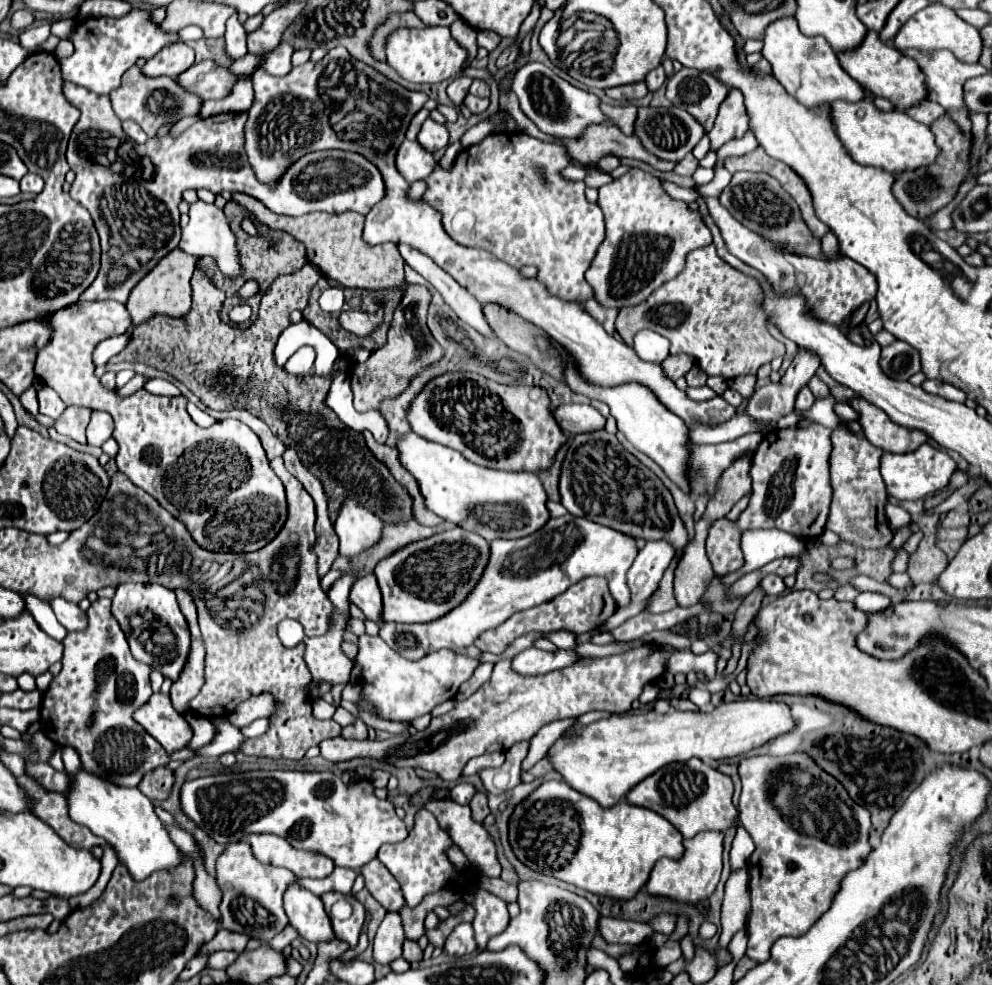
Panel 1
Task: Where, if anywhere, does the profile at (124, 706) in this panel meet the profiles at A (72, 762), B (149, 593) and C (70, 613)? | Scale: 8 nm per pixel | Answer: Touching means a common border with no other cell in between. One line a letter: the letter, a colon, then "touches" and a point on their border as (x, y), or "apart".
A: touches (77, 753)
B: touches (126, 638)
C: touches (84, 625)

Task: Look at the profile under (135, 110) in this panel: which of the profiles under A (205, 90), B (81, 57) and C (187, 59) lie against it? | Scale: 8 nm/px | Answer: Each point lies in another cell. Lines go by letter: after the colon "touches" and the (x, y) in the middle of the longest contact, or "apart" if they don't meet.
A: touches (188, 91)
B: touches (120, 80)
C: touches (155, 77)

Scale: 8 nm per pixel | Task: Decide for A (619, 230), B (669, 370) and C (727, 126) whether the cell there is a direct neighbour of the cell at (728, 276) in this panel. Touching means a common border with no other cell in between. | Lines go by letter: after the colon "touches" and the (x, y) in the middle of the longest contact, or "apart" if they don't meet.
A: touches (667, 281)
B: touches (687, 355)
C: apart

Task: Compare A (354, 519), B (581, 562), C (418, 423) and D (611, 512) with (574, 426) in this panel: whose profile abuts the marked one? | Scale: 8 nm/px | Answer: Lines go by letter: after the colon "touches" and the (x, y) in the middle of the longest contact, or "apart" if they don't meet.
A: apart
B: apart
C: touches (558, 425)
D: touches (586, 431)

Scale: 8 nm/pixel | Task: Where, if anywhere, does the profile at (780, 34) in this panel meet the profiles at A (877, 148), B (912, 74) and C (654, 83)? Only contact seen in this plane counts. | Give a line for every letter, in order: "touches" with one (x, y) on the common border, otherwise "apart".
A: touches (846, 100)
B: touches (847, 72)
C: apart

